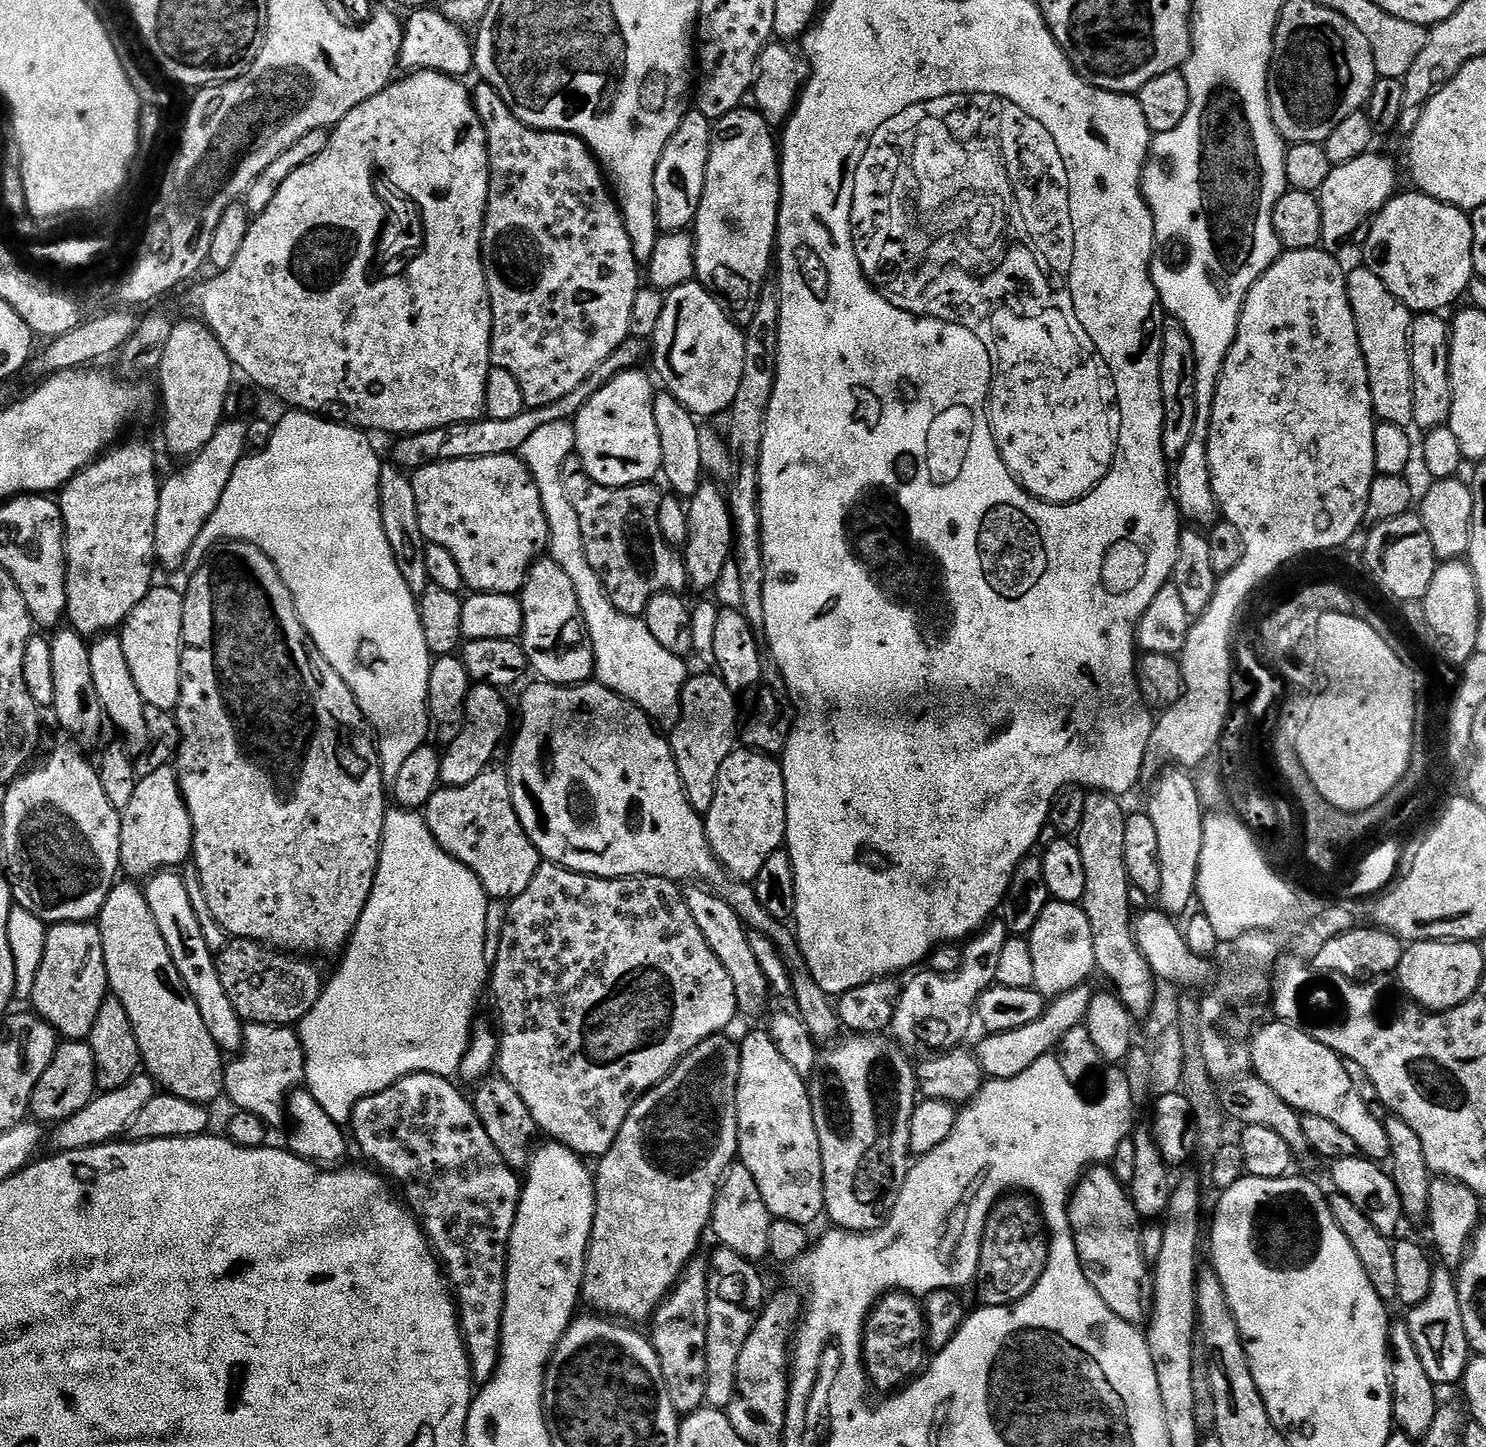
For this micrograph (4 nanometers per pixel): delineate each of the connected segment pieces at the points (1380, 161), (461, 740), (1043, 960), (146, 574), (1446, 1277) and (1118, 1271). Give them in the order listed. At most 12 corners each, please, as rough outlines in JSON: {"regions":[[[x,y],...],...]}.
{"regions":[[[1369,150],[1318,193],[1321,245],[1336,250],[1397,192],[1395,162]],[[472,684],[440,782],[474,782],[508,732],[505,693]],[[1052,900],[1027,937],[1032,987],[1055,998],[1096,972],[1080,904]],[[120,442],[58,496],[67,623],[119,629],[154,586],[161,481]],[[1432,1269],[1407,1313],[1433,1384],[1459,1385],[1470,1359],[1453,1273]],[[1111,1167],[1081,1176],[1068,1217],[1098,1298],[1152,1315],[1142,1218]]]}

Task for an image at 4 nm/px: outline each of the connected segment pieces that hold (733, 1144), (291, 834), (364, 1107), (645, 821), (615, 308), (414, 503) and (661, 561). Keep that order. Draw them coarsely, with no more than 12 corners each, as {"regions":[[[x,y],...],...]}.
{"regions":[[[703,1040],[594,1168],[582,1300],[651,1321],[737,1163],[740,1046]],[[274,562],[183,593],[190,860],[229,937],[348,947],[384,770]],[[416,1072],[350,1136],[419,1220],[473,1381],[500,1364],[521,1177]],[[599,682],[525,691],[506,767],[545,861],[720,890],[663,740]],[[489,86],[492,367],[528,408],[629,340],[642,286],[587,144]],[[380,470],[378,510],[398,574],[418,598],[430,583],[412,476]],[[564,467],[594,574],[622,614],[689,587],[661,489]]]}

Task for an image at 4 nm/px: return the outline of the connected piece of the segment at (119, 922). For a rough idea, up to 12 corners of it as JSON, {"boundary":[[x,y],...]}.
{"boundary":[[143,891],[98,927],[108,987],[167,1095],[212,1106],[226,1056]]}

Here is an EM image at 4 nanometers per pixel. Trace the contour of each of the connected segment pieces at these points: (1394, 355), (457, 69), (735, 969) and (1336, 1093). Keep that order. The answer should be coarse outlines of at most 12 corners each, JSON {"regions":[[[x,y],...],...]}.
{"regions":[[[1347,273],[1377,421],[1414,421],[1414,313],[1382,278]],[[440,10],[403,21],[401,69],[464,78],[474,44]],[[704,886],[684,900],[734,982],[737,1009],[763,1017],[770,989],[749,929]],[[1283,1022],[1255,1029],[1252,1072],[1359,1155],[1387,1161],[1344,1060]]]}

